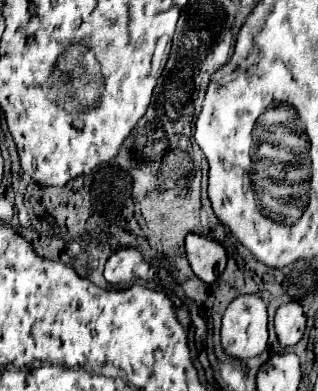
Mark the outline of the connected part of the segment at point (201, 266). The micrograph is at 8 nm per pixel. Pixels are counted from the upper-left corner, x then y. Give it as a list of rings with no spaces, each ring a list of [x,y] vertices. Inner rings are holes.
[[[188,234],[186,236],[186,260],[194,272],[194,276],[204,282],[204,284],[214,284],[216,270],[224,270],[226,266],[226,250],[206,238],[206,236],[198,236],[198,234]]]

